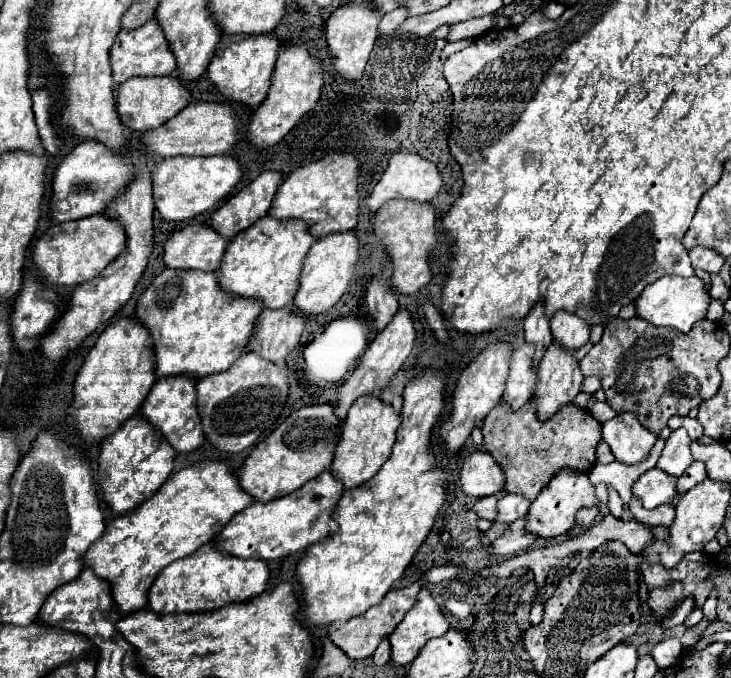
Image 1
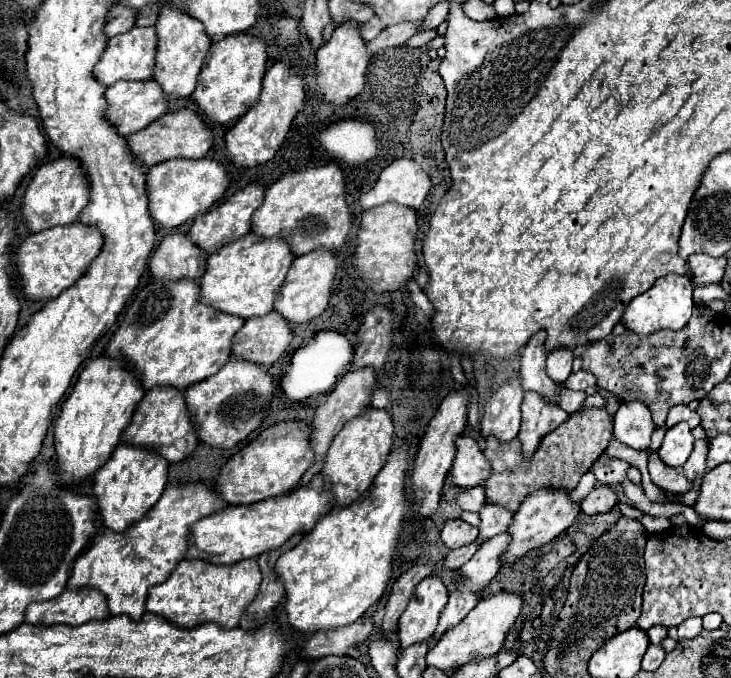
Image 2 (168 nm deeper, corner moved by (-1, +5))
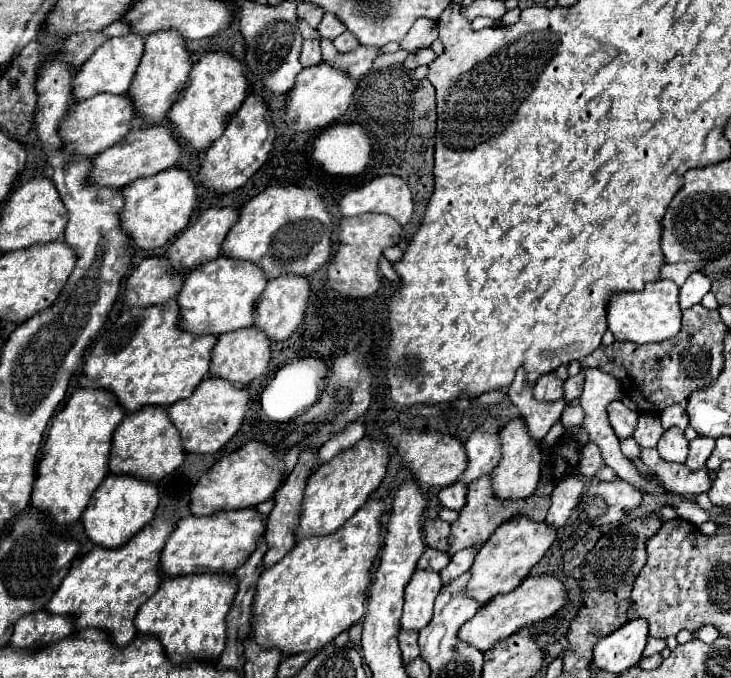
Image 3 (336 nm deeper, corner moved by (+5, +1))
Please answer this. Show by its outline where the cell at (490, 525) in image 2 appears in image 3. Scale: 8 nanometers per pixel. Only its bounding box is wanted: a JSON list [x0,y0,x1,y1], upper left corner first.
[440,548,476,586]

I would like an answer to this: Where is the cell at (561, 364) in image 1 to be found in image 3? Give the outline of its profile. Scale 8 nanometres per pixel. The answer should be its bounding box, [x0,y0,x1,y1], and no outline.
[492,420,542,500]

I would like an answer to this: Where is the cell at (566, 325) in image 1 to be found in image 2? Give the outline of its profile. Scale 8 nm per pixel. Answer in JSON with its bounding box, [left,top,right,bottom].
[546,348,574,384]

